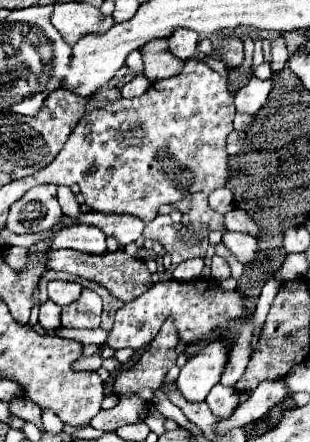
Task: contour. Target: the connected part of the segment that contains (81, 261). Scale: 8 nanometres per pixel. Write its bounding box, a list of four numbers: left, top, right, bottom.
[46,248,152,302]

